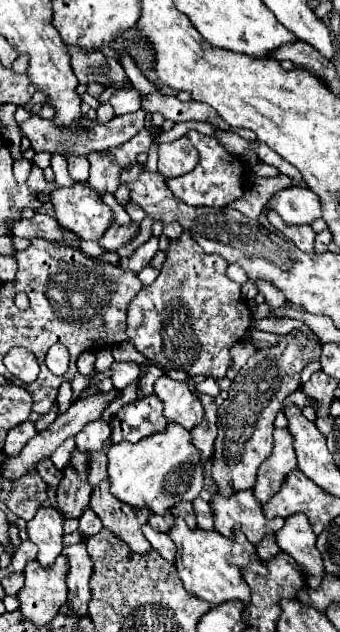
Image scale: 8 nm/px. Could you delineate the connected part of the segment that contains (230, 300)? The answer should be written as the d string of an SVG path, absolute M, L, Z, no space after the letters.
M187 234L169 244L167 260L157 280L143 288L127 308L129 342L165 370L183 370L189 376L225 378L231 366L231 346L247 338L251 310L241 298L241 286L225 276L227 262L217 254L205 254Z

